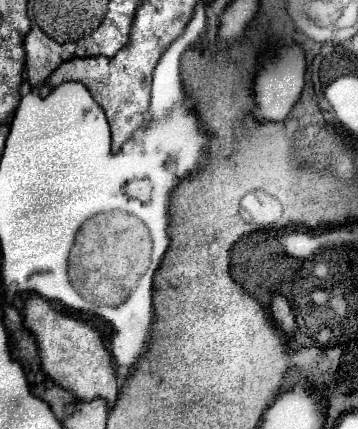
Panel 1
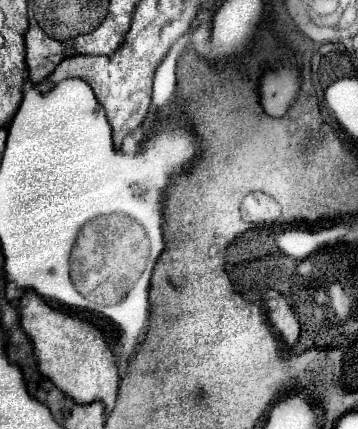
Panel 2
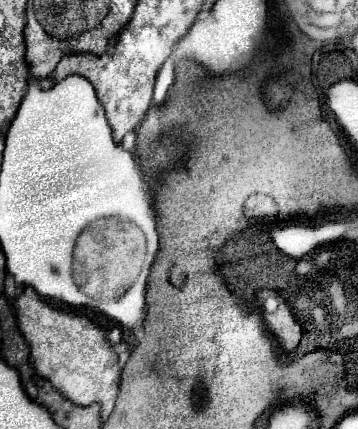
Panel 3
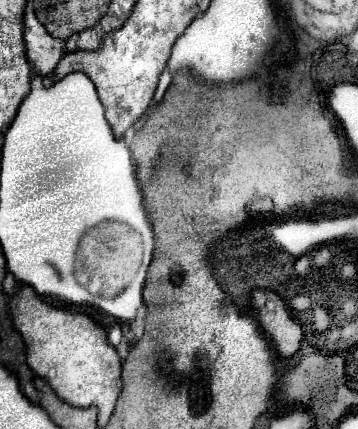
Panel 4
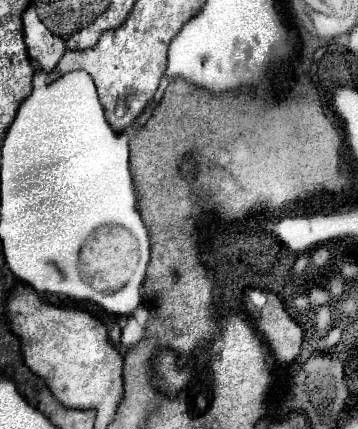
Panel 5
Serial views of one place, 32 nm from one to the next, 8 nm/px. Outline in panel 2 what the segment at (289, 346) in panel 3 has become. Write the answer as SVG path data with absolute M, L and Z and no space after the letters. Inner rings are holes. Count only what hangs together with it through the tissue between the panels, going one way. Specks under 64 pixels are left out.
M274 292L274 298L276 298L278 306L276 306L276 310L272 310L272 312L266 314L266 316L268 316L268 322L270 322L270 326L276 330L276 334L284 340L284 344L286 344L288 348L292 348L292 346L298 342L300 324L298 324L298 320L296 320L294 312L290 310L286 298L284 298L282 294L278 294L278 292Z

